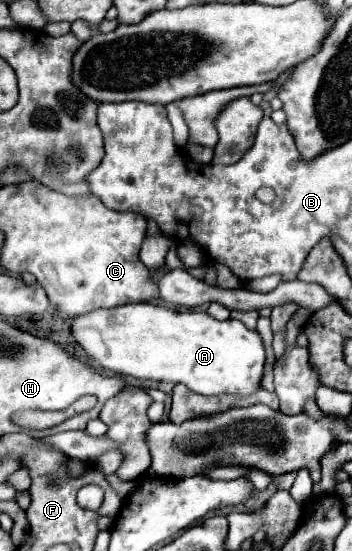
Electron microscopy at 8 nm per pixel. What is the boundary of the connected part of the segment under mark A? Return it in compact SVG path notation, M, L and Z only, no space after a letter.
M132 303L80 315L72 325L72 333L76 343L84 349L86 357L106 371L136 379L184 383L194 393L206 397L222 393L250 395L260 385L264 375L266 351L260 335L240 321L218 321L208 313L178 313L152 303Z

